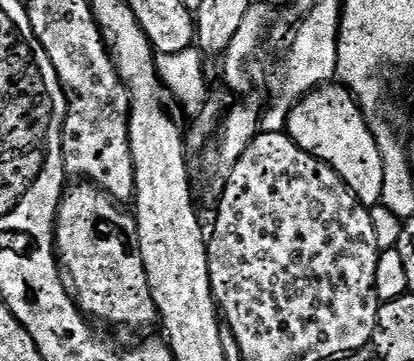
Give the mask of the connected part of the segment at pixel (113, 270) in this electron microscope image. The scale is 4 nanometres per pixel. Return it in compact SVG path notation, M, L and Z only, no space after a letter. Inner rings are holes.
M91 183L73 185L76 186L73 189L71 186L61 199L60 210L56 216L56 256L81 310L93 322L125 325L128 329L150 328L152 324L157 324L158 314L150 283L146 279L146 267L142 263L135 216L131 212L123 213L120 210L123 209L121 202L115 201L105 189Z

